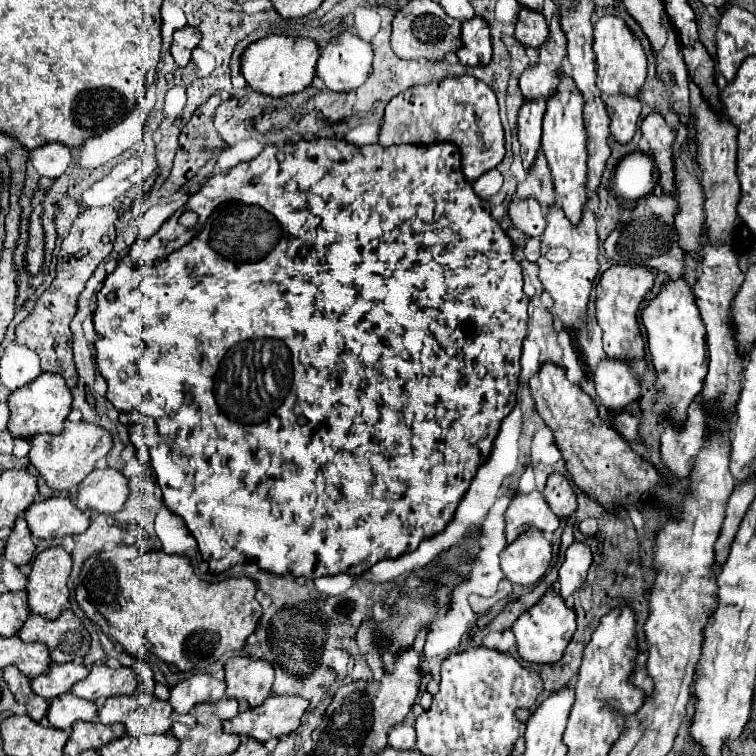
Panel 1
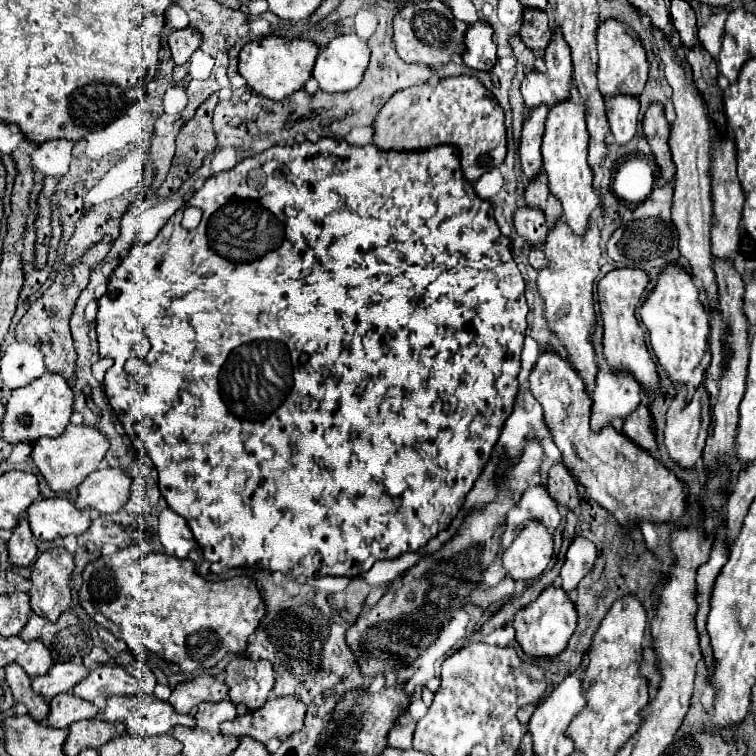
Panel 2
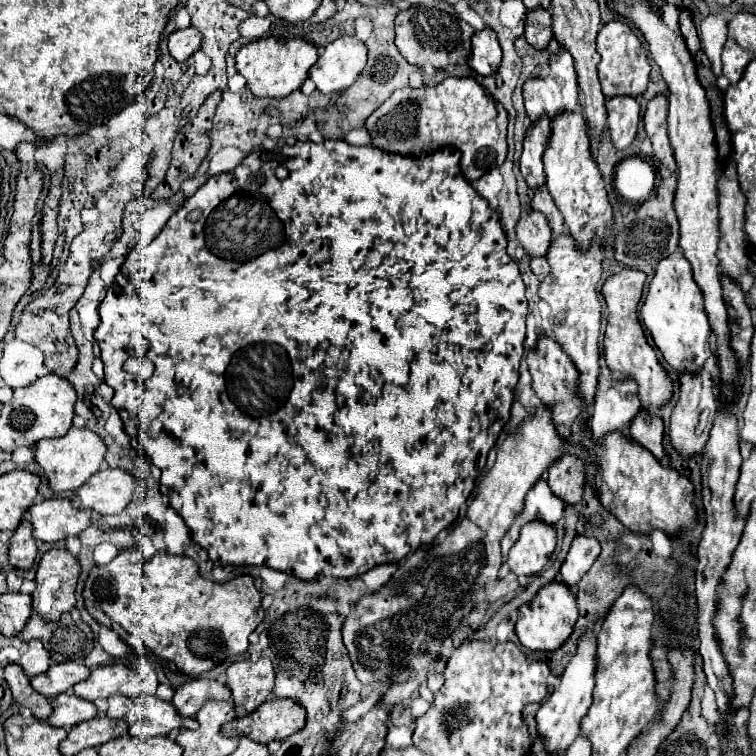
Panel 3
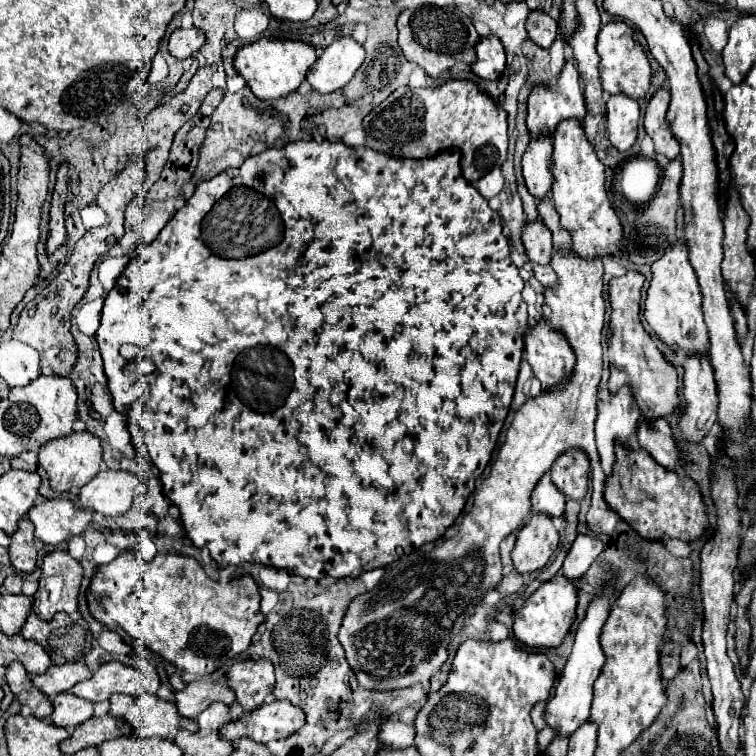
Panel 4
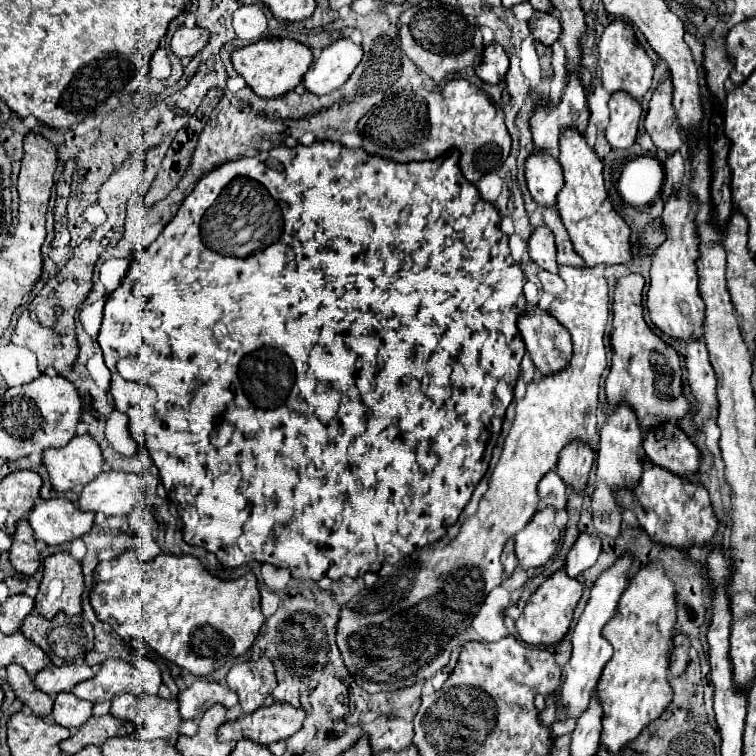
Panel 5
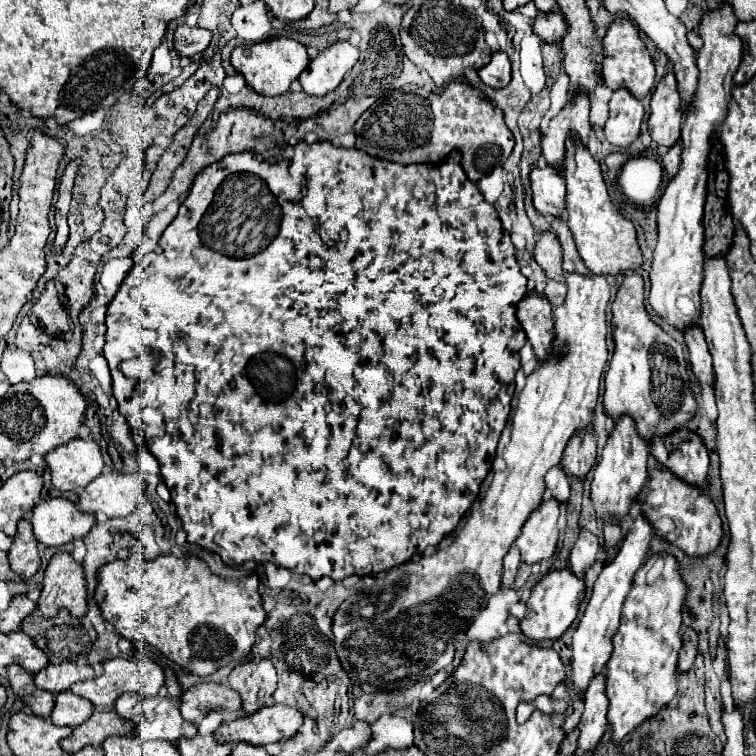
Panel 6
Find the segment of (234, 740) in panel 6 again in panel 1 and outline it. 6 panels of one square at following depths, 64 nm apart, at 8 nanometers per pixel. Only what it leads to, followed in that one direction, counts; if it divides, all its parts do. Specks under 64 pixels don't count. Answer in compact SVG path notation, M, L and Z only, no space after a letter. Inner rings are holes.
M270 696L258 708L236 714L224 724L224 728L240 736L266 742L296 730L306 708L308 702L300 696Z

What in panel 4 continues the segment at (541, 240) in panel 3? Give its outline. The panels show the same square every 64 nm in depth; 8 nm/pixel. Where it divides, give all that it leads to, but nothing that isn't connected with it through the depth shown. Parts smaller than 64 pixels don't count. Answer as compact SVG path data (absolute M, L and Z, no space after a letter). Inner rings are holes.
M542 218L528 220L522 228L522 244L526 248L526 256L536 264L550 264L552 254L552 232L542 222Z

